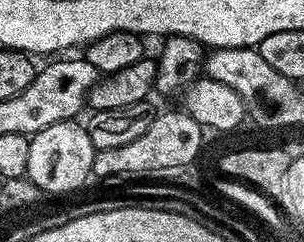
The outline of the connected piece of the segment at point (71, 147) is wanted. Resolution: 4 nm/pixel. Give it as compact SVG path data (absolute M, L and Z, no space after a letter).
M75 120L58 122L41 132L30 135L30 140L27 177L30 178L33 184L37 184L37 188L43 190L44 195L71 194L74 190L81 189L86 184L87 178L90 179L92 177L91 169L93 168L96 148L93 140L89 140L89 132L87 131L86 125L80 124Z

